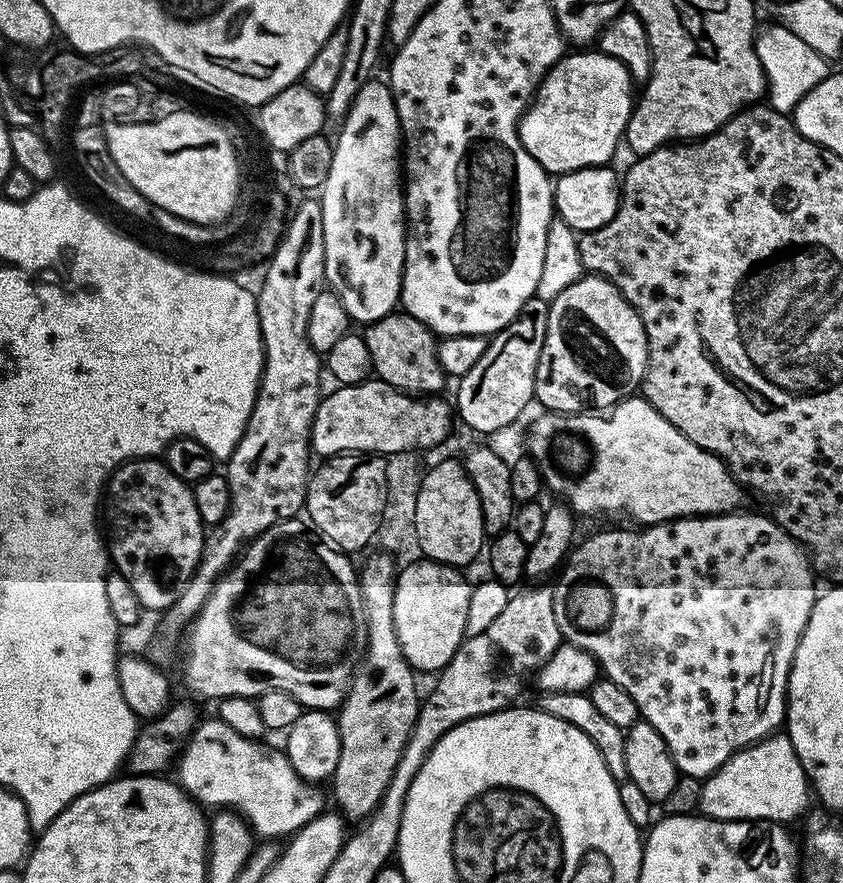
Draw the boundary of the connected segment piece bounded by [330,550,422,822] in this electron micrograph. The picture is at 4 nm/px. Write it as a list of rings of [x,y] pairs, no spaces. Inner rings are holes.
[[[376,550],[373,556],[364,560],[364,565],[358,568],[358,587],[362,605],[362,628],[368,632],[368,645],[359,657],[358,663],[348,681],[348,691],[344,693],[334,719],[340,735],[340,757],[338,766],[333,774],[330,787],[336,795],[335,807],[349,821],[363,821],[378,806],[382,794],[386,794],[386,786],[390,786],[390,778],[394,778],[394,770],[398,766],[398,758],[402,758],[402,750],[408,741],[408,735],[420,712],[422,703],[421,693],[416,693],[417,673],[408,664],[402,654],[402,646],[394,630],[394,590],[398,564],[387,551]]]

